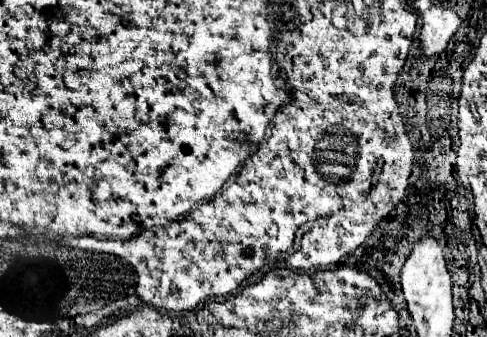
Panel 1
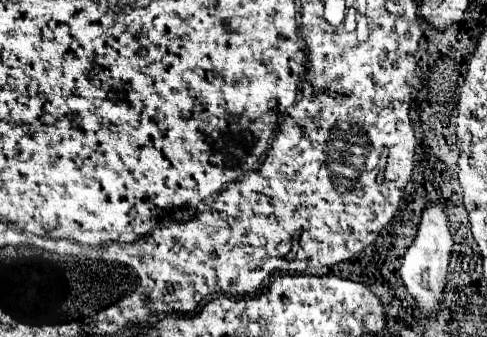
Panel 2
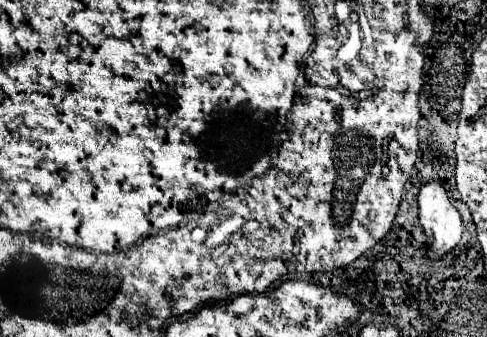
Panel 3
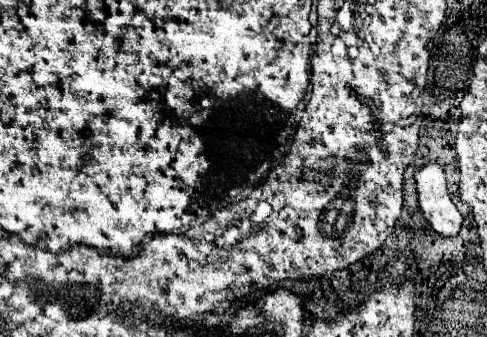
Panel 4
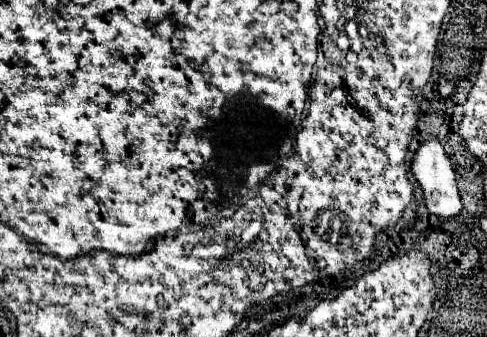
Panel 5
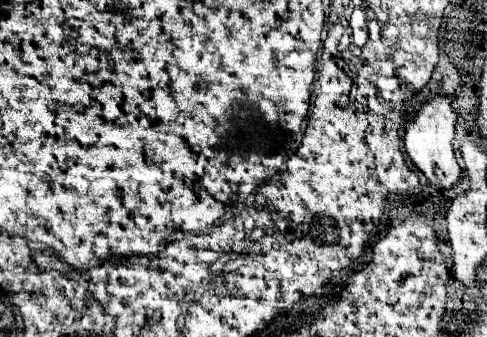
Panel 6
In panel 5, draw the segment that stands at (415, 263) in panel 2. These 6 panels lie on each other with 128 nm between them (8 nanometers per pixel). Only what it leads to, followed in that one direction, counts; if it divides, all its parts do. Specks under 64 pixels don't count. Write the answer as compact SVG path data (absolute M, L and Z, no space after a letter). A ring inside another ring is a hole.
M428 138L416 150L414 160L412 160L412 172L414 172L414 178L418 180L418 184L422 186L424 204L426 204L428 212L434 214L436 218L444 220L444 222L456 220L460 210L462 210L462 202L460 202L460 196L458 196L458 186L456 186L456 174L452 170L452 162L450 162L448 154L444 152L442 144L436 138Z

